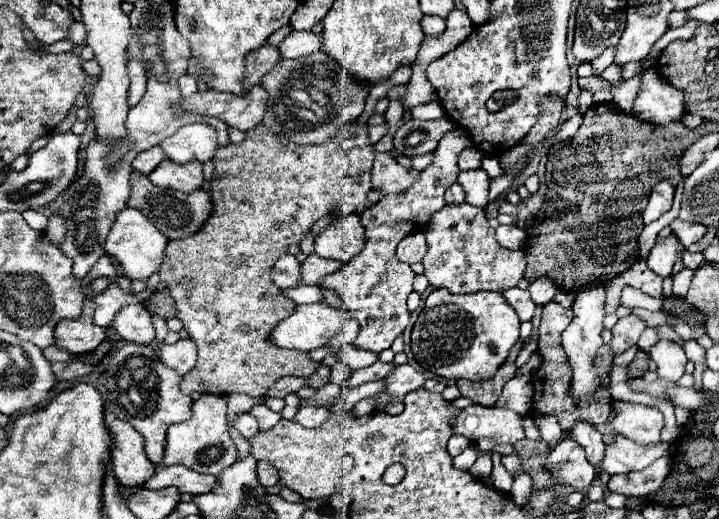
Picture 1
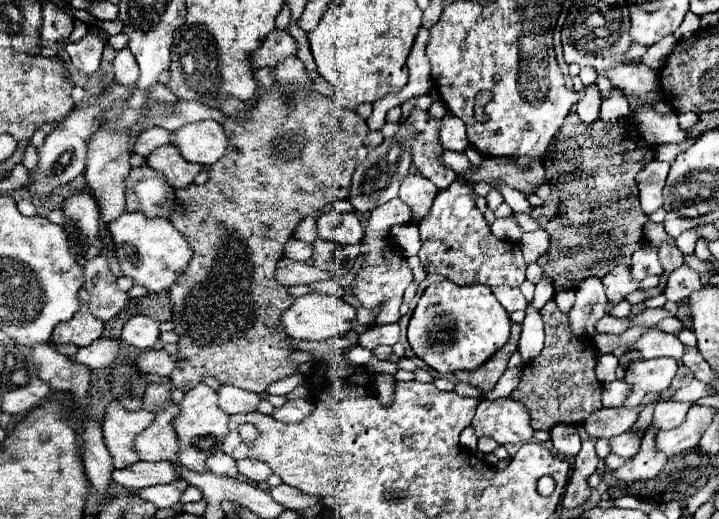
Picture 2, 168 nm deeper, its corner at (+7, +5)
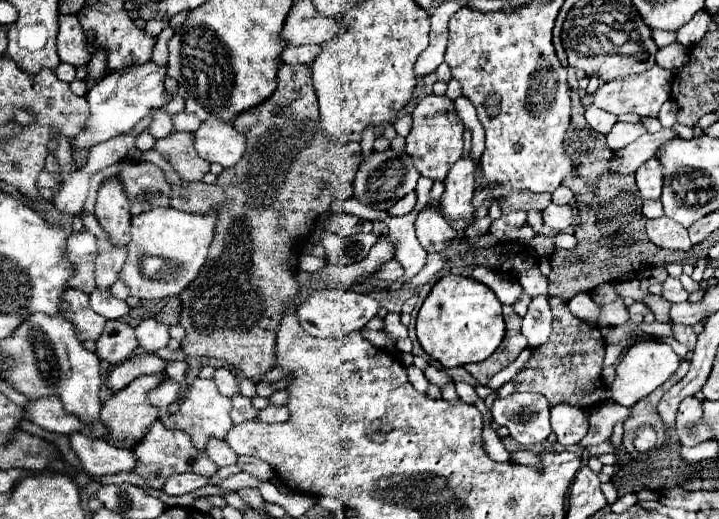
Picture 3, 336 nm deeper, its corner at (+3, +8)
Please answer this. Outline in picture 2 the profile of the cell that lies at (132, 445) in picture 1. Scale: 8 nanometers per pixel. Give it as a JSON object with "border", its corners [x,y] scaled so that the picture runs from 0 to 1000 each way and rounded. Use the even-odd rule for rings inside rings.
{"border":[[[154,773],[146,788],[143,807],[143,842],[146,857],[157,881],[160,900],[177,900],[188,888],[193,888],[193,877],[188,873],[188,842],[213,815],[213,796],[207,792],[177,792],[166,773]]]}

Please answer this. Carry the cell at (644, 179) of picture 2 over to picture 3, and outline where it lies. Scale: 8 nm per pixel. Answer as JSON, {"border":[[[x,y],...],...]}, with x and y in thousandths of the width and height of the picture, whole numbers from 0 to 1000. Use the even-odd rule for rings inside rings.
{"border":[[[900,308],[886,331],[883,347],[889,358],[889,370],[900,385],[914,385],[919,378],[919,347],[922,347],[922,320],[917,308]]]}

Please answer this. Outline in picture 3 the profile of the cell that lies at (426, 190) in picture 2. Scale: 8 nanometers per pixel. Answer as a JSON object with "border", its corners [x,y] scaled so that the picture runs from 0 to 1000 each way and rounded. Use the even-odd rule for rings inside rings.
{"border":[[[605,351],[597,370],[594,393],[580,408],[580,420],[577,420],[580,459],[594,486],[611,486],[611,478],[616,478],[616,470],[622,470],[622,462],[627,462],[627,455],[633,455],[633,447],[627,447],[622,424],[616,424],[613,408],[608,401],[602,401],[602,389],[611,385],[613,374],[616,374],[616,351]]]}

